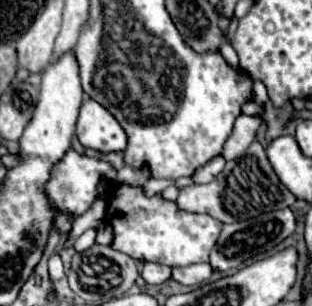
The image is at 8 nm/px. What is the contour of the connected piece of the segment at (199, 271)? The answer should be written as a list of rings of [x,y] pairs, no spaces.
[[[191,264],[185,268],[173,268],[173,280],[177,280],[179,284],[185,286],[193,286],[199,284],[203,280],[207,280],[213,274],[209,264]]]

